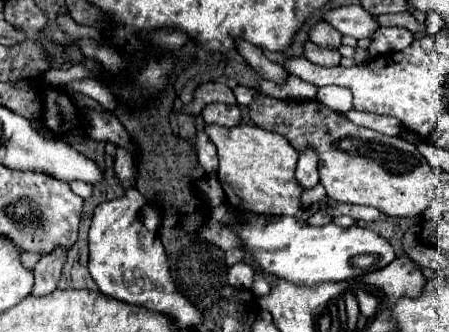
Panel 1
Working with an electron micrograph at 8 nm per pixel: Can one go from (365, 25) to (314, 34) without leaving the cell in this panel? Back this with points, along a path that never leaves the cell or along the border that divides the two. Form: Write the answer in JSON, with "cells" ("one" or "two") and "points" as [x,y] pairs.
{"cells":"two","points":[[324,20],[327,23],[329,23],[329,25],[332,25],[335,29],[337,29],[337,31],[339,31],[339,33],[341,33],[342,36]]}

